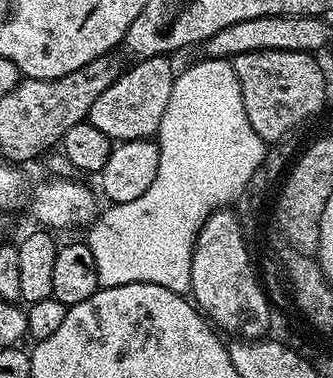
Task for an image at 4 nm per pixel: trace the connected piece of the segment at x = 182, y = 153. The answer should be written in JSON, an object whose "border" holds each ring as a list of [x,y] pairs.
{"border":[[[200,58],[197,64],[190,65],[185,72],[181,71],[177,75],[174,86],[170,90],[170,102],[166,102],[166,114],[162,114],[158,143],[160,146],[158,174],[154,174],[154,182],[150,182],[150,190],[146,190],[146,194],[142,194],[142,198],[134,198],[134,202],[109,203],[108,209],[105,212],[103,209],[87,229],[86,242],[90,246],[90,254],[94,254],[94,266],[98,266],[100,288],[113,288],[123,284],[153,284],[154,286],[166,286],[166,290],[174,290],[181,294],[191,293],[190,266],[192,265],[196,239],[202,230],[202,226],[214,213],[235,205],[242,194],[242,190],[246,190],[246,182],[250,182],[254,170],[262,167],[266,151],[266,141],[258,138],[258,134],[254,134],[254,126],[250,126],[250,118],[246,118],[246,106],[242,106],[242,90],[238,82],[238,74],[234,70],[231,59]]]}

